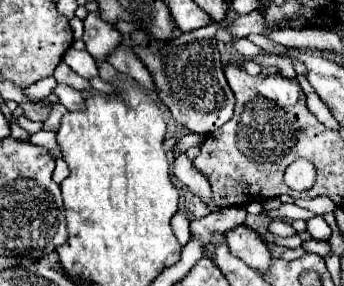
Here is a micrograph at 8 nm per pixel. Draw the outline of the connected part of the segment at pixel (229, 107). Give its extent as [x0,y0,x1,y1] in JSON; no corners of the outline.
[134,24,234,134]

